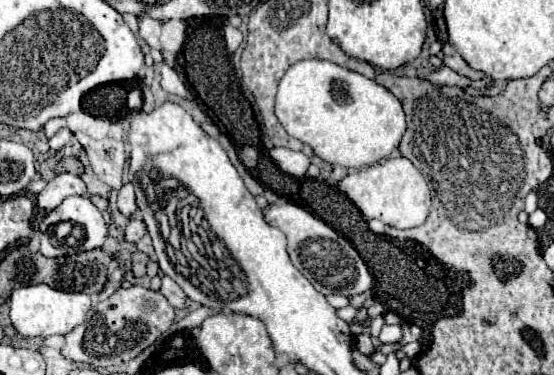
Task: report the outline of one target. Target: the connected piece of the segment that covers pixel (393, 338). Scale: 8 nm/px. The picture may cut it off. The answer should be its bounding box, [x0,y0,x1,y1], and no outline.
[381,326,403,344]

